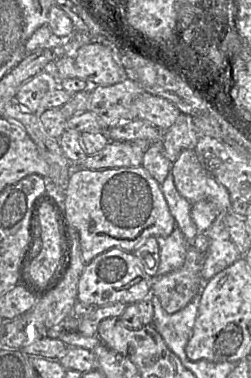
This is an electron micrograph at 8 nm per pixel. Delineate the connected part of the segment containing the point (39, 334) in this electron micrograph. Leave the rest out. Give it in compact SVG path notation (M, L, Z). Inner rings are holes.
M70 228L71 238L71 264L70 268L58 287L48 296L37 300L34 307L27 314L27 326L25 328L25 337L23 347L27 347L43 338L58 338L62 332L78 332L87 337L97 335L98 327L104 319L119 319L123 314L126 304L114 303L107 306L97 307L97 309L86 317L78 318L73 315L74 305L78 302L78 282L84 270L85 263L82 259L79 233L75 228Z

